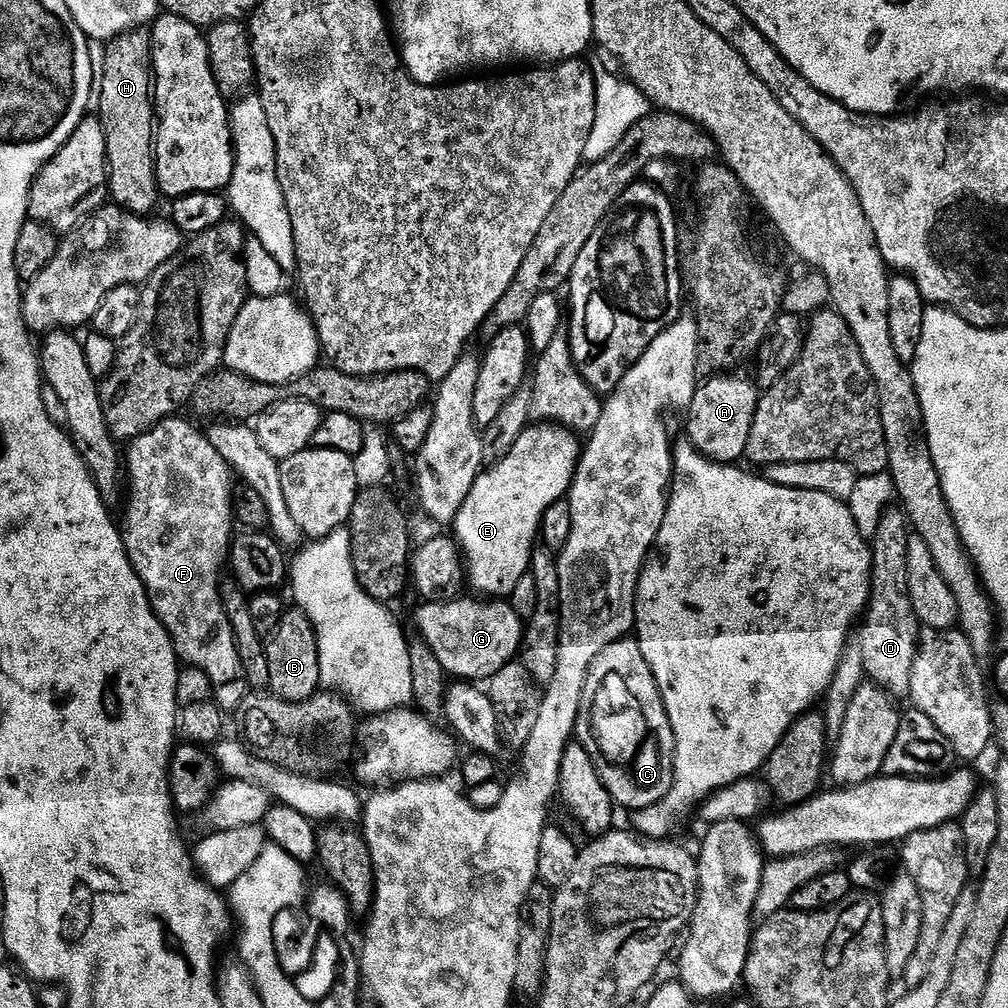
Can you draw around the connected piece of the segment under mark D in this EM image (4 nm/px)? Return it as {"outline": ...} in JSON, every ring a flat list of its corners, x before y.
{"outline":[[889,506,882,514,878,524,877,533,870,539,872,549,872,593,868,596,866,617,868,625,864,628,862,641,865,650,866,676,871,683,879,688,885,688,896,698,907,697,910,693,910,678,916,661,916,651,920,648,920,634,922,625,919,618,914,614,914,606,910,602,910,582,906,570,906,558,908,557,908,537,910,525,908,515,903,507]]}

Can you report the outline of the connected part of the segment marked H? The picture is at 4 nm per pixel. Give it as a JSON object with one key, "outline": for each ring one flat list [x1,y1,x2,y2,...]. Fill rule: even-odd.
{"outline":[[129,30,107,45,104,73,98,76,98,115,104,127,108,151,107,191,114,204,125,212,139,217,155,213,156,203,162,200,160,184,156,181,156,105,154,103,154,73,152,71,152,33,148,30]]}

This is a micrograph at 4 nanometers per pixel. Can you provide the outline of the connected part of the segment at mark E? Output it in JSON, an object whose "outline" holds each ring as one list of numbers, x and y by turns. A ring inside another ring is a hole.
{"outline":[[536,422,531,426,524,429,523,434,518,438,518,442,514,442,514,446,509,448,503,456,499,457,495,461,496,464,492,469,489,467,487,470,481,471,480,475,477,476,474,486,470,490,470,494,466,498,466,502,462,506,462,510,456,515,454,521,455,539,458,541,460,551,466,561,466,580,470,585,473,584,477,588,477,593,483,594,488,598,504,598,507,597,507,592,512,592,520,584,520,579,525,575,526,577,530,572,530,565,534,555,534,549,532,549,532,543,536,540,536,531,540,528,540,519,547,514,548,508,552,508,556,503,563,501,565,497,569,495,572,481,576,479,576,465,580,462,580,453,582,451,582,444,579,440,577,433,573,432,570,428,561,428,558,424,551,422]]}

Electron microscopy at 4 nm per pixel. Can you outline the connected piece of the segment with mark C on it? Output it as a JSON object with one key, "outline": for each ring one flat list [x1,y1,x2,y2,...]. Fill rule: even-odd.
{"outline":[[628,660,620,669,624,676,628,676,628,680,632,680,632,692,640,692,640,700,644,700,644,708,640,708,640,712,644,712,644,740,640,740,640,744,636,744,636,752,632,752,632,756,620,764,620,792,616,792,616,784,604,784,619,807,622,805,633,812,641,812,660,804,662,798,668,796,675,780,676,736,653,672,644,676,644,668,647,666,648,663,640,664,640,660,636,660,634,665,632,660]]}

